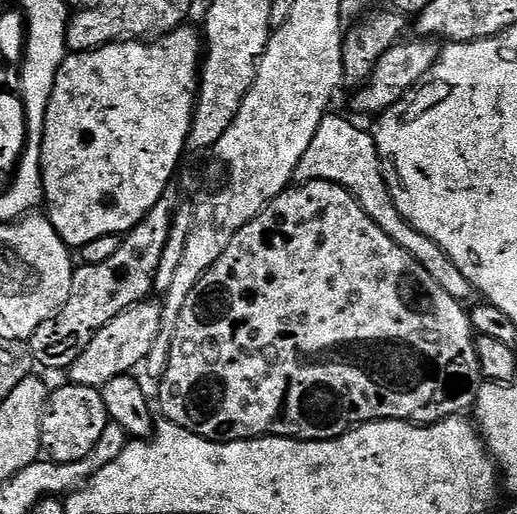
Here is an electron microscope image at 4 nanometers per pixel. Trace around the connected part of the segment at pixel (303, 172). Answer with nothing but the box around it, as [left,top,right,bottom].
[293,114,476,302]

